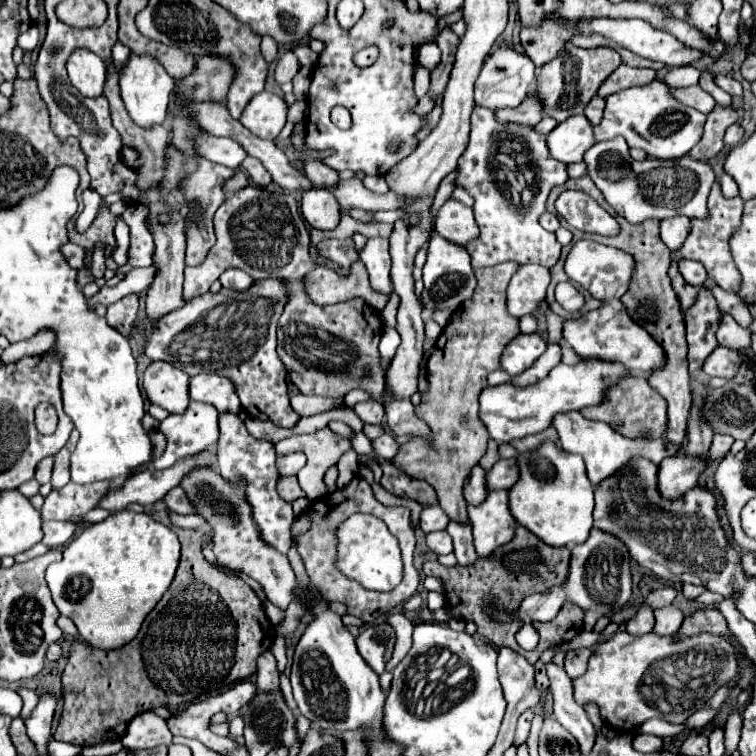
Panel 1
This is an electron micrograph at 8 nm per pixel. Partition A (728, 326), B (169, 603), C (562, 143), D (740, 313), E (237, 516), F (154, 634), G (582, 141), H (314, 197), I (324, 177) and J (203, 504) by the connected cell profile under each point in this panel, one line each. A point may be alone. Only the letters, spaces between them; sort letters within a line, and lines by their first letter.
A
B F
C G
D
E J
H
I

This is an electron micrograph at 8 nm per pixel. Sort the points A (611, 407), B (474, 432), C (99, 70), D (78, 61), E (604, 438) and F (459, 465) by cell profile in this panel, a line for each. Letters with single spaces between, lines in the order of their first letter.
A
B F
C D
E

